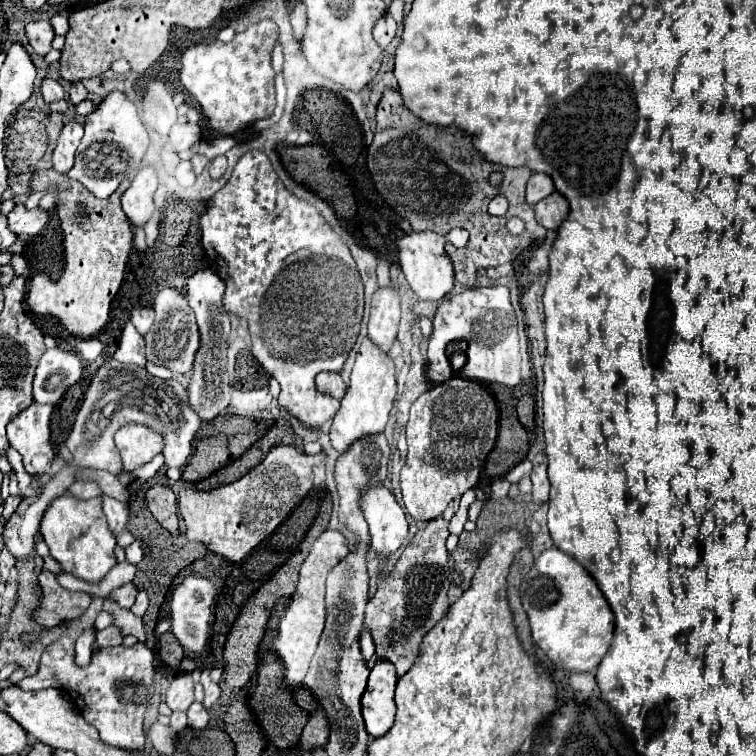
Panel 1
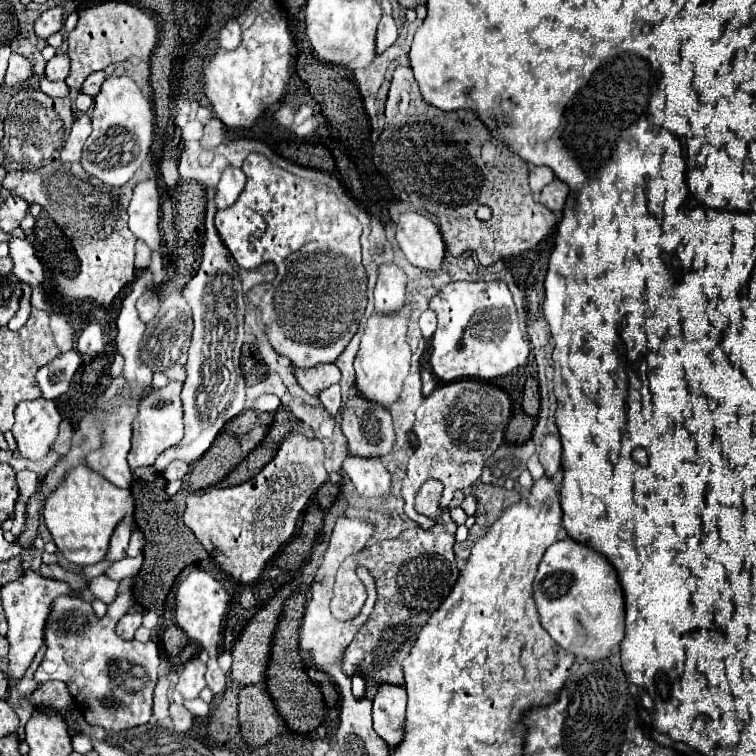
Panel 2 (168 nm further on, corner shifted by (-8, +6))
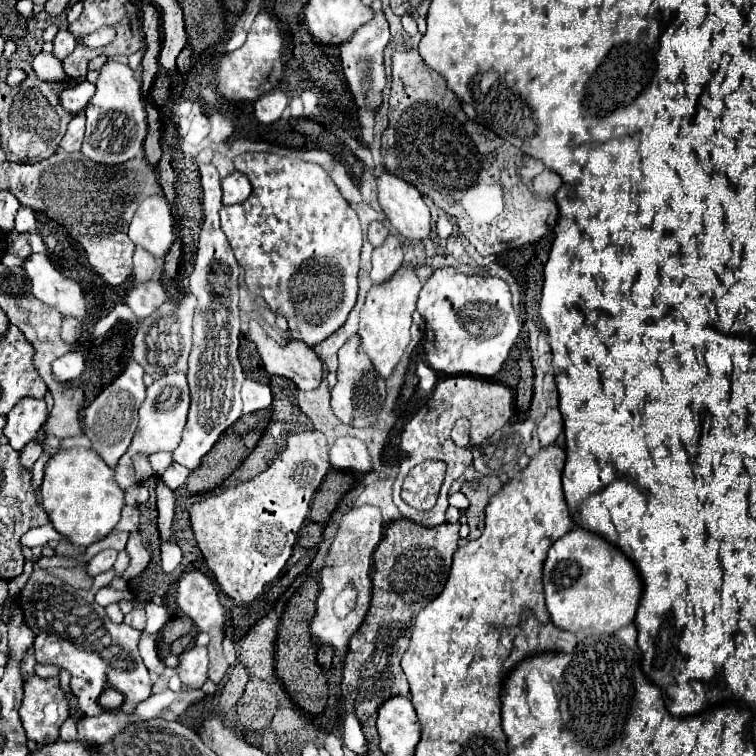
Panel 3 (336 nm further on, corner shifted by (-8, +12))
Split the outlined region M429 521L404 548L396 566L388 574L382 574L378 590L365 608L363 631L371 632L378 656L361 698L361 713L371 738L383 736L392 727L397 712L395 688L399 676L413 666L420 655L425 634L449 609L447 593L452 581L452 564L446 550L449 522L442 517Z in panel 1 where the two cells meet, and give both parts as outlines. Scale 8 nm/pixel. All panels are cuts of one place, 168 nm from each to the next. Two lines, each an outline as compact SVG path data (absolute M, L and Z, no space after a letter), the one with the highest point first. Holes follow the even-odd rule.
M442 517L429 520L427 524L418 529L410 544L404 548L396 566L386 574L382 574L378 582L378 590L372 600L369 599L365 608L363 631L370 631L375 644L377 658L386 658L394 663L398 677L406 674L420 655L422 640L433 626L442 620L449 609L447 597L451 586L452 564L446 548L446 538L449 536L449 522Z
M377 660L370 671L365 692L361 698L361 713L370 737L380 737L392 727L397 712L395 688L398 675L393 662Z

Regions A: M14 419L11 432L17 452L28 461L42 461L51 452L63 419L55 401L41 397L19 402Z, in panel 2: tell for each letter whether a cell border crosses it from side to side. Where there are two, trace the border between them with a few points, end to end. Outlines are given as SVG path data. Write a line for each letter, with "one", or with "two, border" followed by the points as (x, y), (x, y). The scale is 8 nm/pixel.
A: one

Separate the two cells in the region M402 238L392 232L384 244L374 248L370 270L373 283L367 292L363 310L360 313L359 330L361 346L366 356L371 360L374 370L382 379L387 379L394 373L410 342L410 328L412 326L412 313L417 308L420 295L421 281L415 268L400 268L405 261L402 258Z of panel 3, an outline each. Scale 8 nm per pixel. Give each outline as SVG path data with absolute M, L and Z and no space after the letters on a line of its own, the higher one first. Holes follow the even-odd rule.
M392 232L384 244L374 248L370 270L370 278L373 285L386 283L394 276L395 272L402 266L405 258L402 258L402 238Z
M400 268L386 283L372 285L360 313L357 336L360 337L361 346L374 370L382 379L387 379L394 373L395 366L399 364L410 342L412 313L417 308L423 288L414 270L415 268Z

